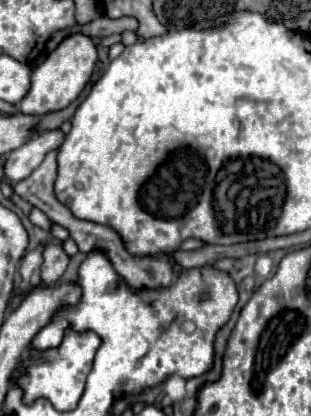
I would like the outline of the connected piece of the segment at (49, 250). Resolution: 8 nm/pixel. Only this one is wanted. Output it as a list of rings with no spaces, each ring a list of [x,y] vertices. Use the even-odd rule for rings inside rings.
[[[46,245],[42,257],[44,257],[42,283],[44,285],[52,285],[52,283],[56,283],[64,275],[70,257],[64,253],[64,249],[60,245]]]

